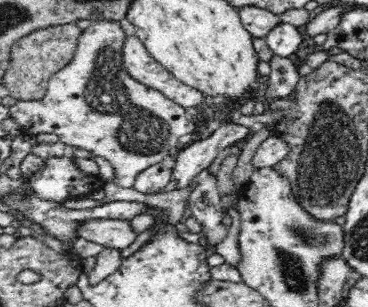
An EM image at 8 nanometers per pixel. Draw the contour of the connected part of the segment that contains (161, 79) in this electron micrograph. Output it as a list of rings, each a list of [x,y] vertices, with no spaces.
[[[136,35],[126,36],[123,41],[123,66],[135,80],[147,87],[162,91],[181,107],[197,107],[206,96],[203,92],[179,81],[163,65],[151,57],[145,44]]]

